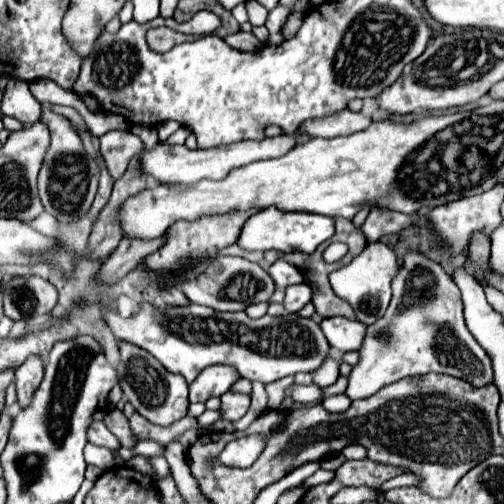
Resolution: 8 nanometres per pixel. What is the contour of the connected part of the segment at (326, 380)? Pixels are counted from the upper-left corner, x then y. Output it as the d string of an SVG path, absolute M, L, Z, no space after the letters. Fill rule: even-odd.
M328 356L328 358L324 360L324 364L322 364L316 372L312 372L312 376L314 376L314 382L316 382L318 386L322 386L322 388L332 386L332 384L338 380L338 376L340 376L340 372L338 372L338 362L336 362L332 356Z

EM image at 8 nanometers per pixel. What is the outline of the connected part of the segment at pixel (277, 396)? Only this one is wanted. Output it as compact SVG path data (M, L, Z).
M288 376L288 378L280 378L280 380L276 380L276 382L272 382L272 384L266 386L266 392L268 392L268 408L270 410L278 410L280 408L282 400L284 400L284 390L288 386L292 386L292 384L294 384L294 376Z

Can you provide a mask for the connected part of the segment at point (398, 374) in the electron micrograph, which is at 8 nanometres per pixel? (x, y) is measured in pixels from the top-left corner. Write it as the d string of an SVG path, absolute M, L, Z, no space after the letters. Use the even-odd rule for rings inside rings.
M416 250L404 254L398 276L392 280L392 300L386 314L368 326L360 348L360 362L350 372L346 394L352 400L372 396L382 386L406 376L428 372L450 374L476 388L494 382L492 360L464 324L460 290L444 268Z

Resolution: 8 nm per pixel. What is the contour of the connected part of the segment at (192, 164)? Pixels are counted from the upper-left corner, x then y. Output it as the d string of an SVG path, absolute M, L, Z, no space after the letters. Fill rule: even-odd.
M282 134L276 138L264 138L264 140L244 140L244 142L236 142L236 144L228 144L228 146L220 146L220 148L196 148L190 150L186 146L170 146L170 144L156 144L156 148L152 150L142 150L140 152L140 170L146 176L156 178L162 184L196 184L202 178L210 178L210 180L222 180L232 168L240 168L246 166L250 162L256 160L268 160L268 158L278 158L284 156L290 148L294 148L296 138Z

